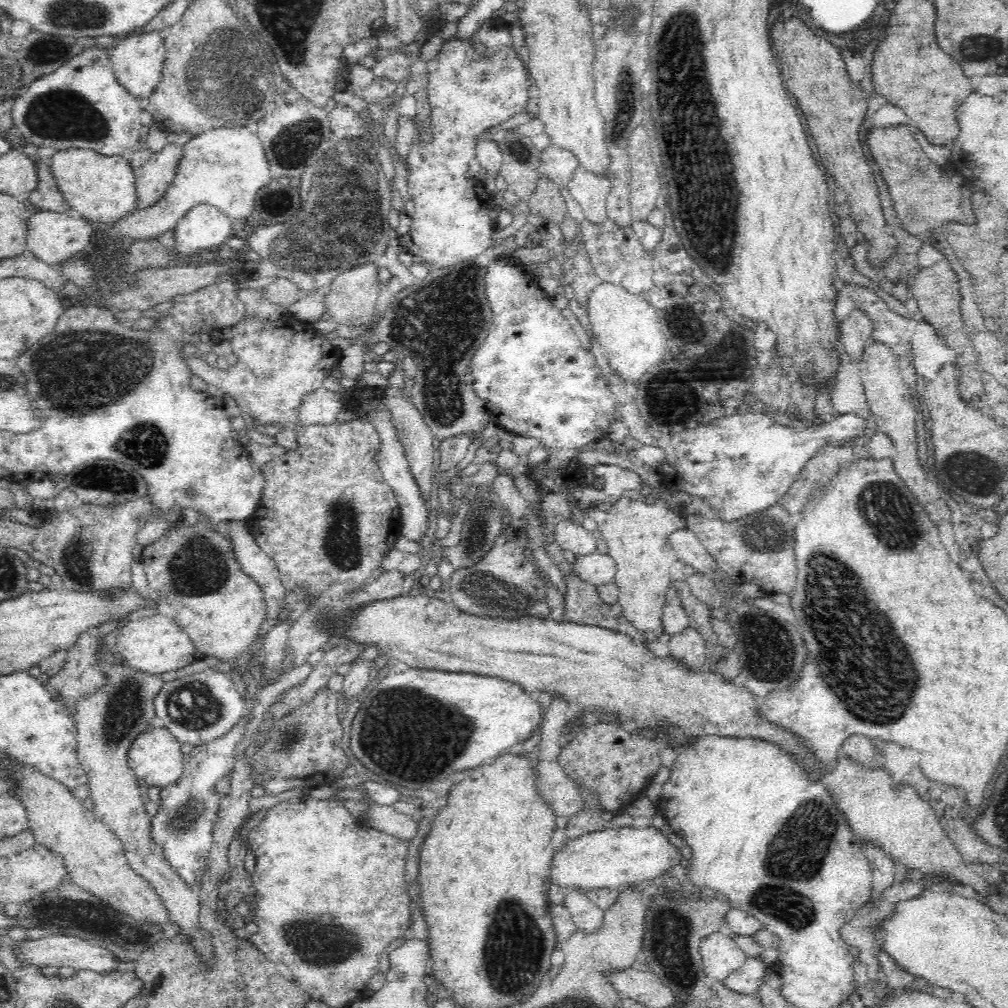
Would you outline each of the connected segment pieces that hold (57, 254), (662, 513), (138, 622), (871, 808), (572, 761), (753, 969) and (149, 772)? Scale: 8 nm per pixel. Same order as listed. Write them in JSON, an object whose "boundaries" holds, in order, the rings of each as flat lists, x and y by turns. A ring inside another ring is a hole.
{"boundaries":[[[38,211,32,213,29,215,27,224,26,250,32,251,38,260,50,266,60,267,68,258,88,246,95,225,88,219,73,215,71,212]],[[620,498,608,511,594,507,584,509,583,513,586,521,597,522,597,530,607,542,607,554,615,561,617,569,613,581,619,588,618,604,622,606,626,624,638,628,639,639,658,640,665,632,662,615,671,583,670,568,678,559,668,537,676,530,685,531,686,517,662,507,659,502,648,504,644,498]],[[158,613,140,619,134,616,125,621,126,625,117,633,116,649,128,665,153,675,161,675,163,672,180,670,197,659,198,650,192,639,174,619]],[[842,756,836,768,838,772,830,772,826,777,830,780,826,782,830,784,834,796,838,796,842,812,846,812,850,826,856,835,862,837,863,842,877,842,892,856,894,862,910,869,920,869,926,875,950,875,964,885,972,885,981,896,996,892,992,880,963,860,938,822,935,811,910,786,900,785,897,790,884,767,864,770,846,756]],[[619,722,582,726,572,740,562,746,558,763,576,784,593,790,601,797,606,810,616,813,640,797,662,766,660,755,664,745,648,739,638,730]],[[758,955,754,958,749,957,742,968,732,971,732,974,729,974,722,983,726,988,740,994,757,994,762,978,766,974,766,968]],[[151,727,134,740,128,760,143,788,162,788,174,784,182,776,182,743,166,727]]]}

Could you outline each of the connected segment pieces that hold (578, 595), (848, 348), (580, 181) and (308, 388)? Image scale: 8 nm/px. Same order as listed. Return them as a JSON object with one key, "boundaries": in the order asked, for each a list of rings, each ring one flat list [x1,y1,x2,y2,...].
{"boundaries":[[[573,570,572,573,574,576,570,580,563,577,566,583,564,620,621,632,624,626,613,617,611,605,601,600,597,588,593,584,580,580]],[[854,309,850,315,840,323,841,352,847,354,852,362,859,365,866,346,871,342,874,324,864,313]],[[578,166,572,176,572,182,568,184,567,193,579,204,585,220,590,224,602,226,609,220,606,208,609,188,610,181,607,178,598,178]],[[257,312,254,316,243,318,232,328,230,340,226,340,226,344,230,344,230,352,238,358,238,362,227,370,210,367,201,356,196,355,186,358,187,364,193,373,206,384,210,383,221,388,224,393,230,394,239,408,244,413,251,415,261,429,266,426,279,426,282,429,298,427,300,425,300,406,304,404,304,398,312,394,314,390,324,387,324,380,330,377,333,367,341,365,345,360,343,350,334,346,325,336,319,335,313,329,312,324,297,320,296,317,287,320,286,314,282,314,278,319,273,319,260,318]]]}

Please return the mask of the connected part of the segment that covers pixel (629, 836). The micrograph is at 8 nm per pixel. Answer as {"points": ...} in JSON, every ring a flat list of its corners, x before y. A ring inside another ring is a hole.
{"points":[[638,824,620,830,604,830,590,832,576,838,572,843,564,846,562,850,553,856,553,867,551,869,552,882,558,883,562,887,572,887,574,890,617,888,623,889,628,886,638,887,640,882,648,880,660,880,670,878,676,870,681,869,681,864,685,861,678,846,674,846,668,836,665,836,658,828,640,828]]}

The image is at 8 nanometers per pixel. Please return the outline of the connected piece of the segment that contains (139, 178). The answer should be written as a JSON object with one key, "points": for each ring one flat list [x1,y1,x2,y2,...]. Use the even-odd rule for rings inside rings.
{"points":[[168,143,160,152,153,154,135,175,136,206,144,210,154,206,170,186,175,166,181,157,182,146]]}

